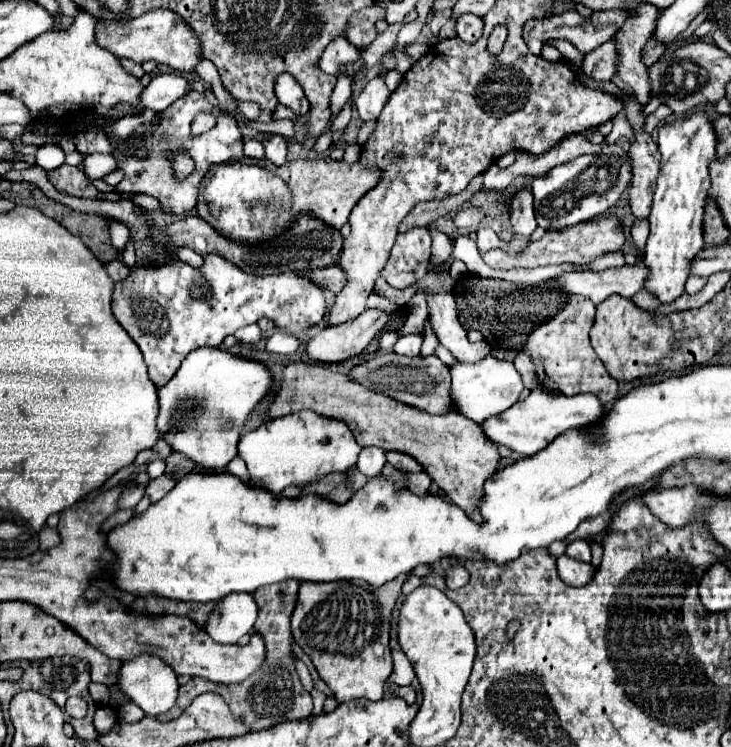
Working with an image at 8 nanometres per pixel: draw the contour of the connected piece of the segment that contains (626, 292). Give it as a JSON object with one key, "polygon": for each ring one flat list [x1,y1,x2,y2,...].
{"polygon":[[641,259,635,265,623,265,617,269,605,269,599,273,567,271,549,281,555,287,563,289,565,293,585,295,597,305,613,293,621,297,633,297,643,289,645,277,647,277,647,263]]}

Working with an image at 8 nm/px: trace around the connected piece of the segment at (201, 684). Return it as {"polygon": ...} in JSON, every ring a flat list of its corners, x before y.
{"polygon":[[287,581,287,583,281,583,281,585,267,585,267,587,257,589,253,593,255,603,259,607,259,617,257,617,257,623,255,623,255,631,259,635,263,635,265,647,267,647,267,659,265,659,263,667,253,675,253,679,247,679,247,681,237,683,237,685,221,685,221,683,213,683,213,681,205,681,205,679,195,677,189,683,179,687,177,705,171,709,171,713,161,715,159,719,161,721,177,719,183,713,183,709,187,709,191,705,191,701,197,695,207,693,207,691,219,693,227,701,231,713,237,719,241,719,243,723,247,723,247,727,251,731,271,729,271,727,275,727,279,723,285,723,285,721,307,719,311,715,313,701,311,701,309,691,305,691,305,687,301,685,301,681,297,677,297,671,295,671,295,665,293,665,293,659,291,659,291,653,293,653,291,641,293,639,291,639,289,617,291,617,291,611,295,609,297,589,299,589,297,581]]}

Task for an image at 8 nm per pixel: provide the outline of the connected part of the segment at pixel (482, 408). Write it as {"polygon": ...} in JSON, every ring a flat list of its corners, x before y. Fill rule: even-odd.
{"polygon":[[487,355,483,361,479,361,479,365,463,365,463,363,451,365,453,405,459,413,473,419,475,423,483,423,487,417,493,417,509,409,515,401,519,401,523,387,525,385,523,385,521,373,515,369,513,361,497,359,495,355]]}

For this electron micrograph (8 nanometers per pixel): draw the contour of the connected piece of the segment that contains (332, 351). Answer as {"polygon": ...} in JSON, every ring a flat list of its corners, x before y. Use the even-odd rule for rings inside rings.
{"polygon":[[397,305,393,311,367,309,359,317,343,325,325,327,307,343,309,357,313,361,339,363,353,355,359,355,373,341,373,337,377,337,385,329,395,311]]}

